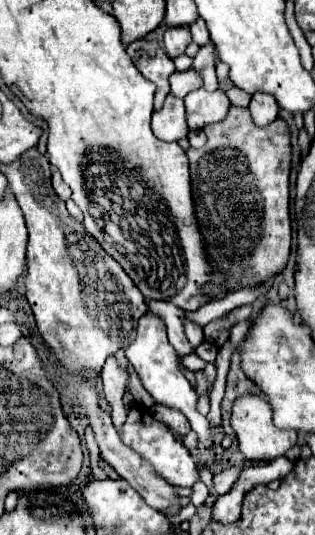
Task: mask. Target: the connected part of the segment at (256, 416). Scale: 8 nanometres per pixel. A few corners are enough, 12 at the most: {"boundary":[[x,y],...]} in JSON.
{"boundary":[[258,395],[236,399],[230,419],[248,461],[268,463],[296,445]]}

